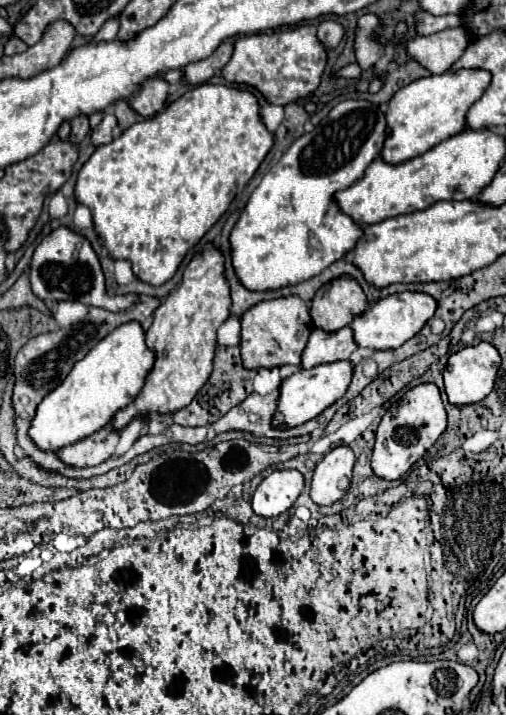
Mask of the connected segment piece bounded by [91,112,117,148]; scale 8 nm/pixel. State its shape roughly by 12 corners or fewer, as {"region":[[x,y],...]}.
{"region":[[105,112],[103,122],[91,130],[91,144],[109,144],[117,120]]}

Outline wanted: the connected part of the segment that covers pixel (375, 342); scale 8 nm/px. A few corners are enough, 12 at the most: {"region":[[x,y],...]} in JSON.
{"region":[[423,292],[381,298],[353,320],[357,346],[399,348],[437,310]]}

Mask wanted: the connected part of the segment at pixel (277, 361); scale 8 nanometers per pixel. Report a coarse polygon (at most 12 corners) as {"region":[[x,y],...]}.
{"region":[[299,296],[241,318],[247,370],[299,366],[313,324]]}

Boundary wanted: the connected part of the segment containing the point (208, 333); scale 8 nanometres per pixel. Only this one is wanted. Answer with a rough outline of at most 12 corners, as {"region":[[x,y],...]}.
{"region":[[207,244],[153,312],[155,364],[109,428],[173,414],[209,380],[229,318]]}

